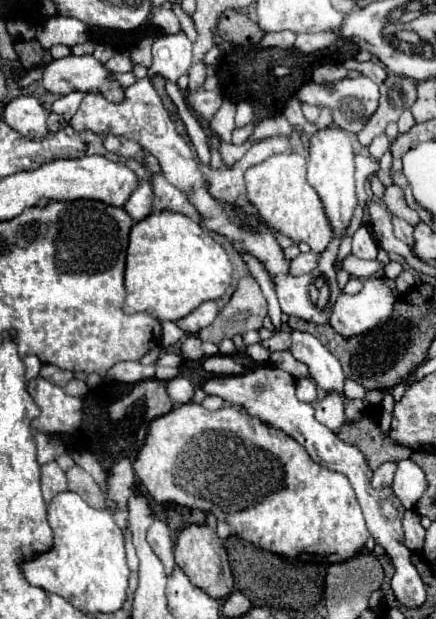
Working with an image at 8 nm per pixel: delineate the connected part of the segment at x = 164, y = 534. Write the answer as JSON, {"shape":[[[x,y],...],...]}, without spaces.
{"shape":[[[156,520],[148,528],[148,544],[152,546],[154,554],[162,560],[166,572],[172,574],[172,570],[174,570],[174,554],[172,554],[172,540],[170,540],[170,530],[168,530],[166,522]]]}

